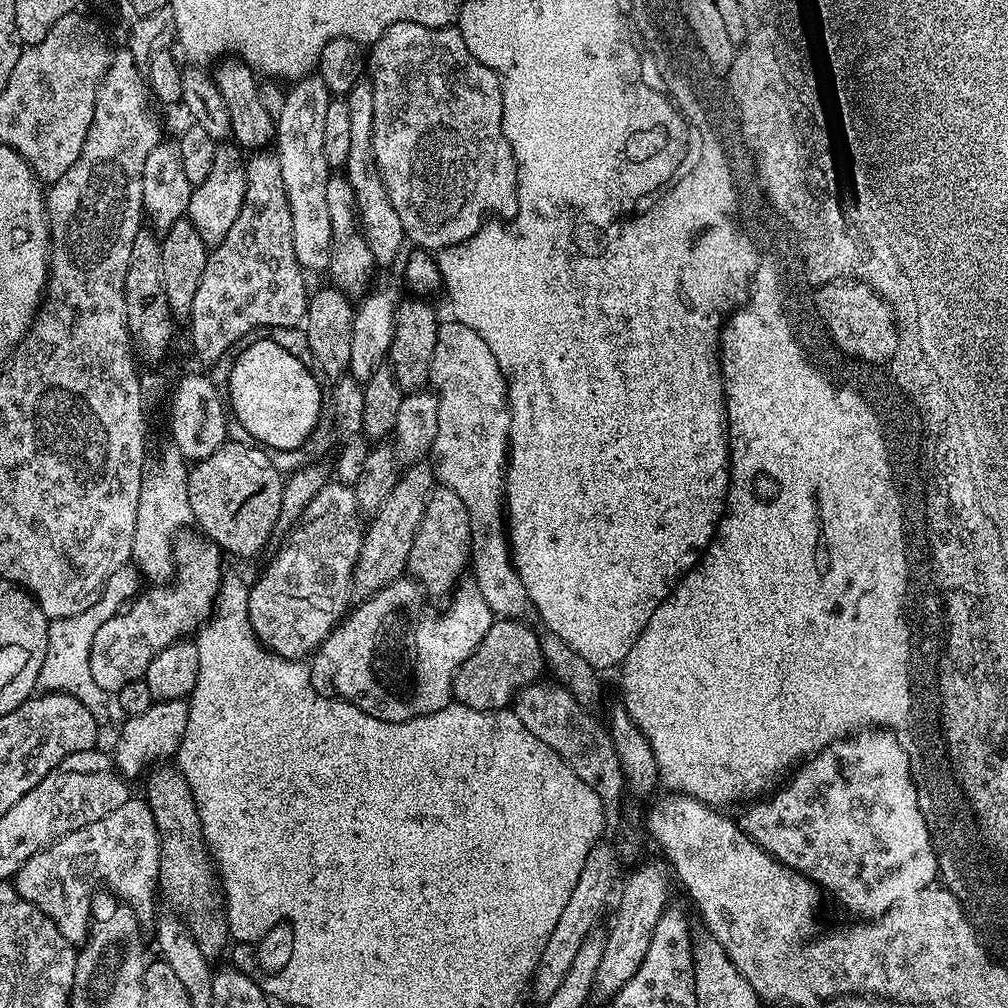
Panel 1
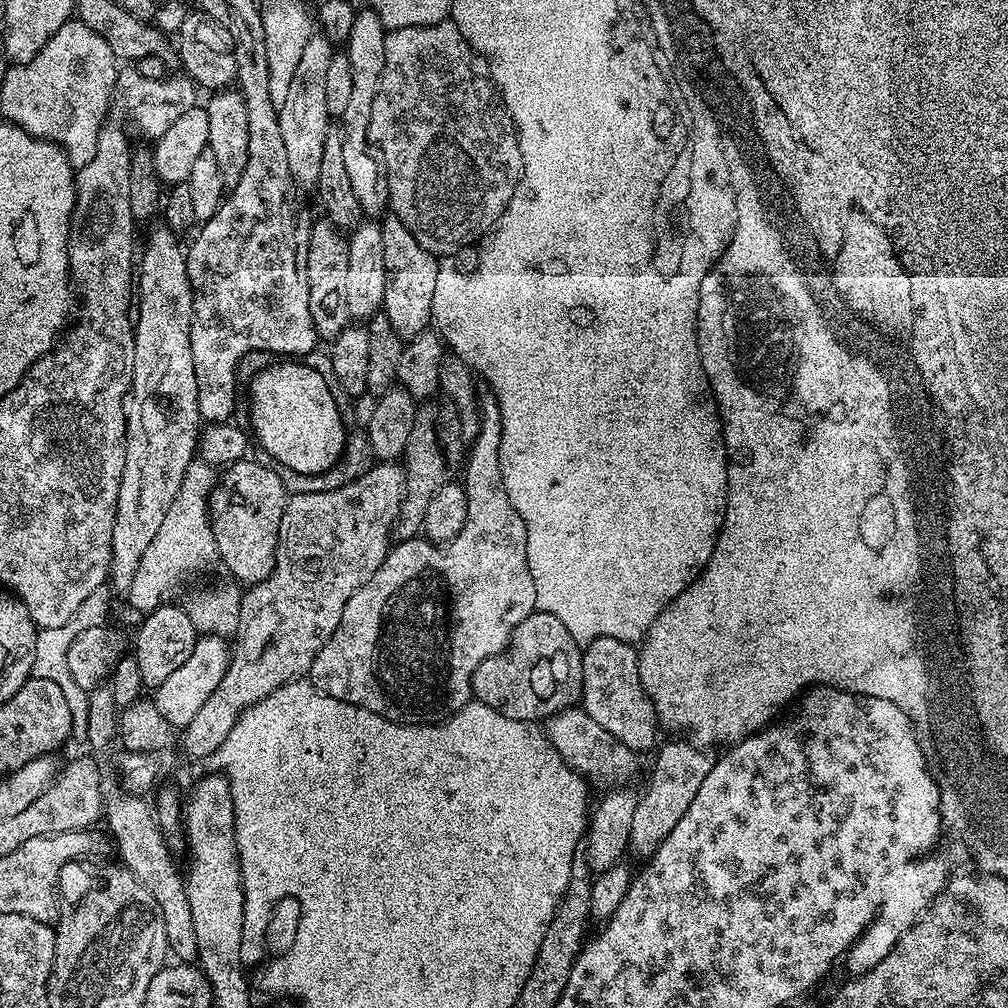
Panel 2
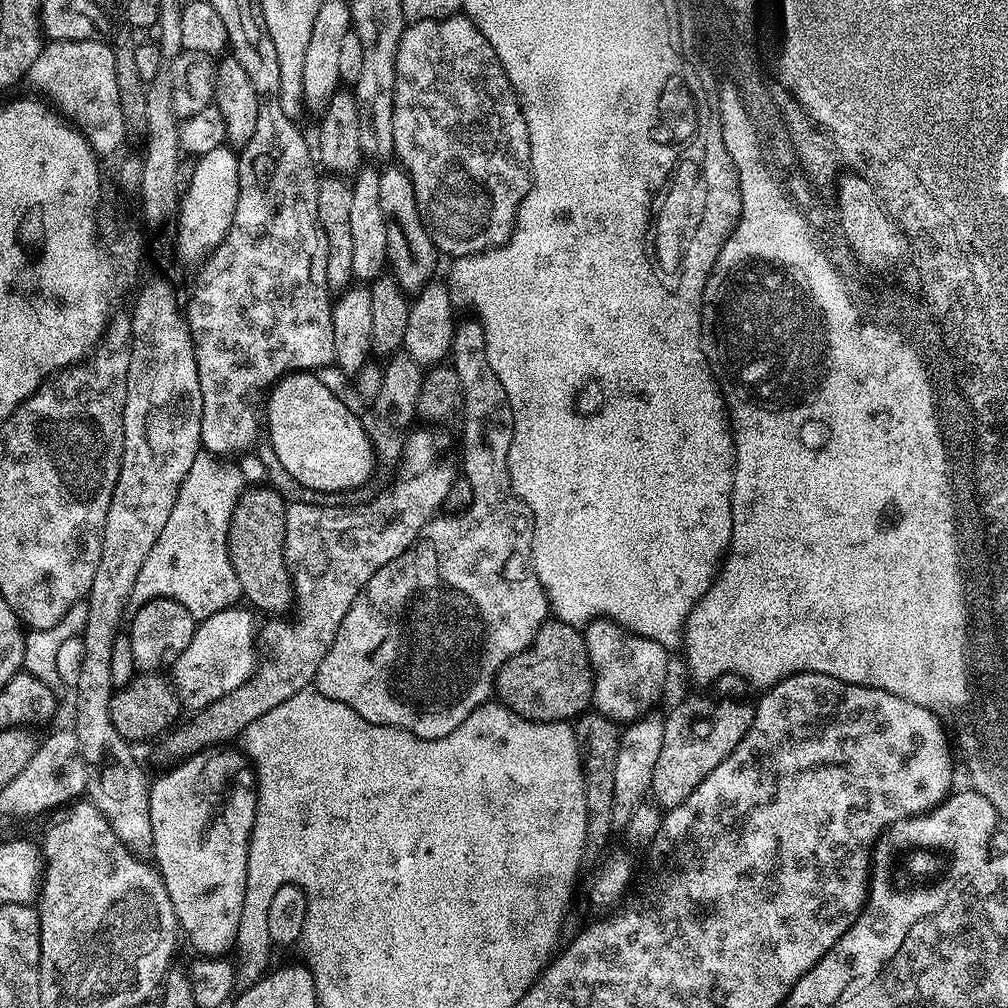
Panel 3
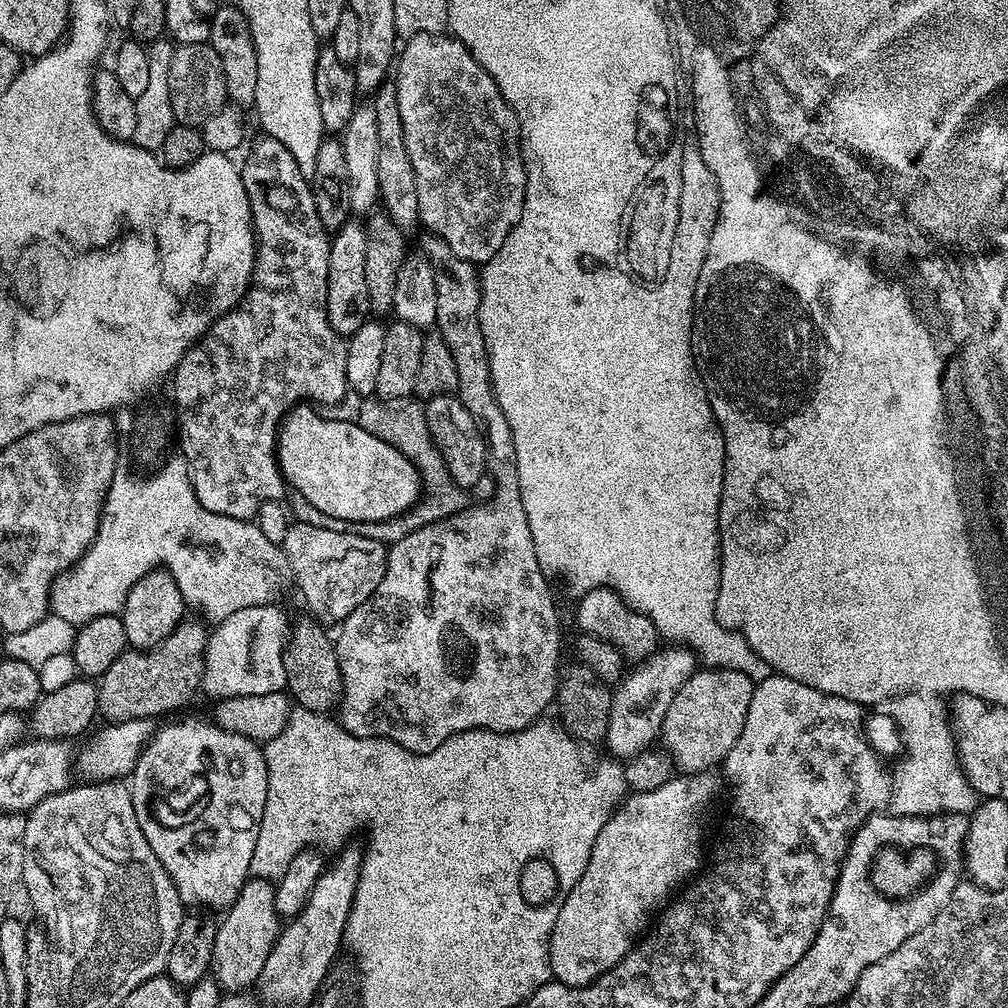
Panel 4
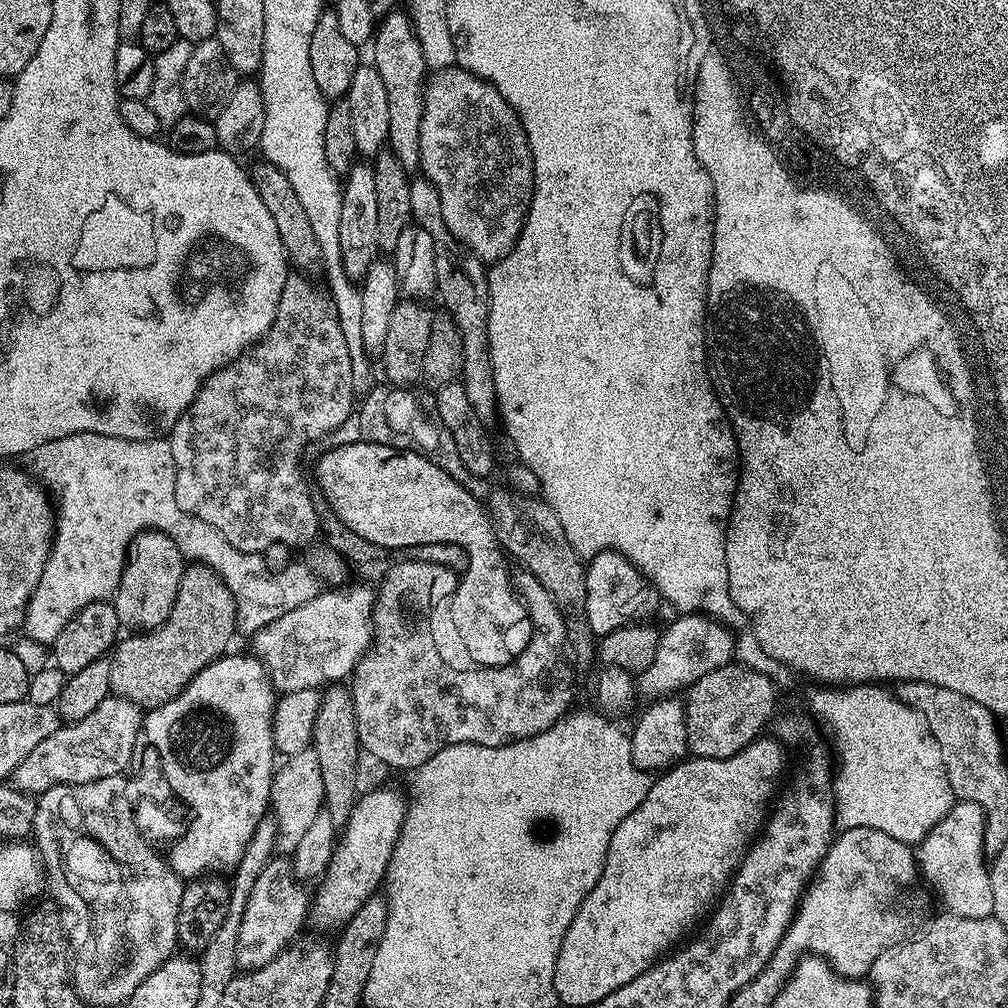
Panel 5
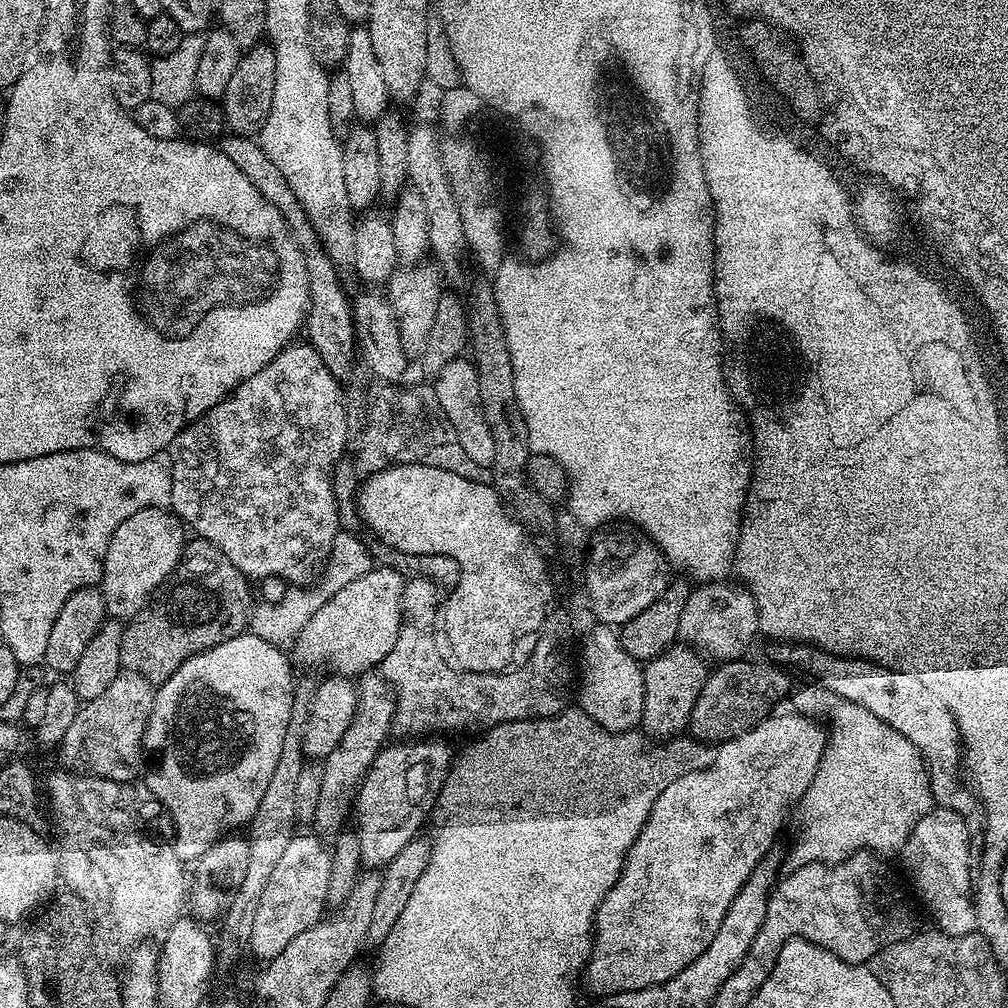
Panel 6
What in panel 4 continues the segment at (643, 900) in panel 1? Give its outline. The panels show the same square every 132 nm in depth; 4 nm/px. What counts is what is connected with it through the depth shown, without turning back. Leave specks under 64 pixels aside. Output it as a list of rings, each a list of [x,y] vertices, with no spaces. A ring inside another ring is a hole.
[[[708,668],[697,670],[674,694],[670,710],[660,727],[663,747],[681,773],[704,774],[719,765],[730,754],[732,747],[746,726],[754,682],[738,670]]]

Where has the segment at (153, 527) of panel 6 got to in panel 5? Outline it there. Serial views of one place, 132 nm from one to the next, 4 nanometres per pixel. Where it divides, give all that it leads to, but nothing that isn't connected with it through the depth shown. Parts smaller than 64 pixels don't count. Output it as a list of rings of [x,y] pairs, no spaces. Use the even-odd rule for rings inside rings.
[[[145,530],[137,532],[124,561],[124,573],[116,587],[114,603],[121,625],[133,633],[148,632],[157,628],[170,614],[174,598],[178,598],[178,586],[186,561],[178,550],[174,538],[164,532]]]

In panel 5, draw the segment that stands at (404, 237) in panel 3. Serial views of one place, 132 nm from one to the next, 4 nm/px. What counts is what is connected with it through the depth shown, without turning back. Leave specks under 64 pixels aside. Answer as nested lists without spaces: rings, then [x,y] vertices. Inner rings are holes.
[[[393,10],[377,23],[374,39],[371,41],[371,63],[376,65],[378,74],[386,86],[386,95],[390,106],[390,130],[387,147],[398,158],[398,162],[407,170],[416,170],[420,166],[420,119],[424,109],[424,86],[426,83],[426,65],[424,51],[412,28],[412,20],[407,11]]]

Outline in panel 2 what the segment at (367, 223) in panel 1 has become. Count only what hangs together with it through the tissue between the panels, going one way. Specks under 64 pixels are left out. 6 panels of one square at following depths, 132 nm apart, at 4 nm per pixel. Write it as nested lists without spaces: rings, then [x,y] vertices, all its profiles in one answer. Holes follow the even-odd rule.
[[[359,9],[353,20],[352,30],[346,43],[346,54],[350,58],[351,73],[354,82],[350,99],[346,105],[346,114],[342,117],[342,154],[346,161],[346,171],[350,177],[354,194],[358,194],[358,206],[361,213],[368,218],[380,218],[389,211],[388,171],[386,158],[382,150],[372,143],[370,134],[370,110],[374,106],[374,97],[382,82],[382,70],[385,69],[385,38],[387,29],[372,9]]]

